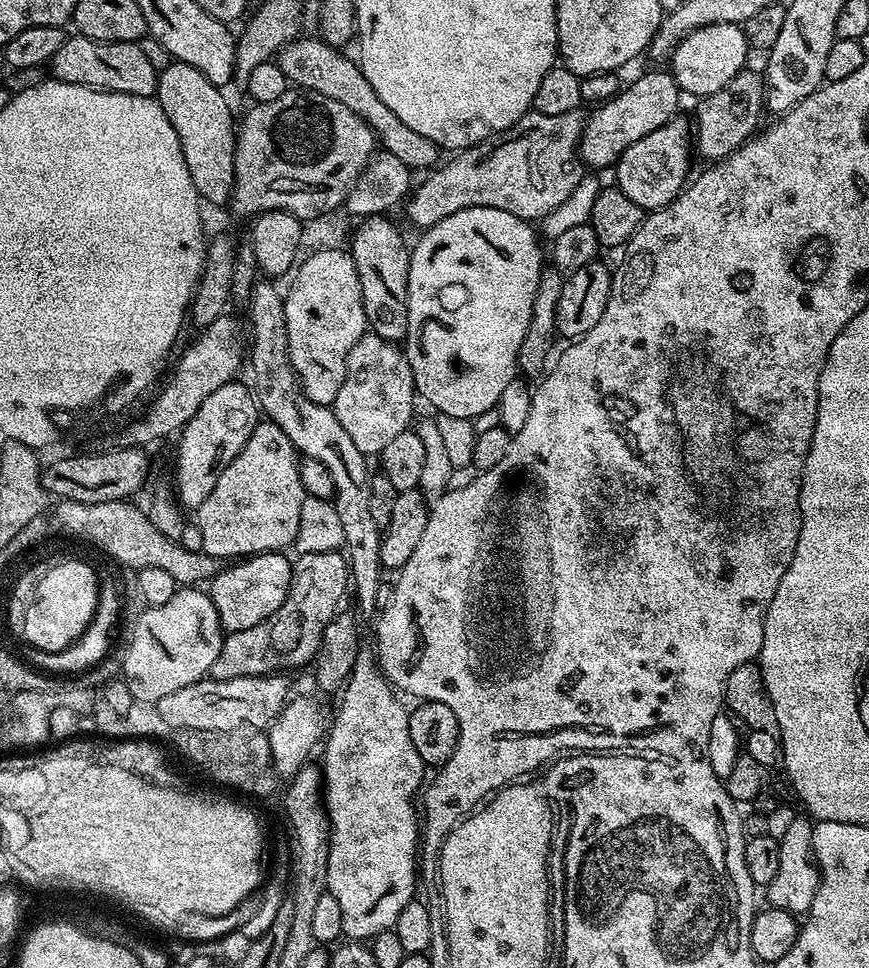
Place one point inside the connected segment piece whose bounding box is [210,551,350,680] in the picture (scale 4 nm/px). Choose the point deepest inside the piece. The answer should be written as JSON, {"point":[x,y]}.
{"point":[291,636]}

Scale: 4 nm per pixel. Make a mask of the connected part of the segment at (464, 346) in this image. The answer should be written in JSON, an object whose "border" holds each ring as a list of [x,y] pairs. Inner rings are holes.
{"border":[[[471,208],[471,209],[470,209],[470,210],[458,210],[458,214],[450,214],[450,218],[442,218],[442,222],[438,222],[438,223],[437,223],[437,224],[436,224],[436,225],[435,225],[435,226],[433,226],[433,228],[429,228],[429,229],[427,229],[427,231],[425,231],[425,232],[424,232],[424,233],[423,233],[423,235],[421,235],[421,236],[424,236],[424,237],[422,237],[422,238],[421,238],[421,240],[420,240],[420,241],[418,241],[418,242],[417,242],[417,244],[415,244],[415,243],[413,243],[413,244],[412,244],[412,245],[411,245],[411,248],[410,248],[410,270],[409,270],[409,271],[408,271],[408,334],[407,334],[407,337],[406,337],[406,355],[407,355],[407,357],[408,357],[408,361],[409,361],[409,362],[410,362],[410,370],[411,370],[411,371],[412,371],[412,373],[413,373],[413,374],[414,374],[414,382],[415,382],[415,383],[416,383],[416,386],[415,386],[415,391],[416,391],[416,392],[417,392],[417,393],[418,393],[418,396],[419,396],[419,399],[420,399],[420,396],[421,396],[421,398],[422,398],[422,399],[424,399],[424,400],[425,400],[425,402],[426,402],[426,403],[428,403],[428,404],[429,404],[429,406],[430,406],[430,407],[432,407],[432,408],[437,408],[437,409],[436,409],[436,410],[435,410],[435,411],[436,411],[436,412],[437,412],[437,413],[439,413],[439,415],[442,415],[442,416],[449,416],[449,417],[450,417],[450,418],[466,418],[466,419],[467,419],[467,420],[471,420],[471,421],[473,421],[473,420],[474,420],[474,419],[475,419],[475,417],[476,417],[476,416],[478,416],[478,415],[480,415],[480,414],[483,414],[483,413],[485,413],[485,412],[487,412],[487,411],[488,411],[488,410],[490,410],[490,409],[491,409],[491,408],[495,408],[495,407],[497,407],[497,405],[499,405],[499,402],[500,402],[500,399],[501,399],[501,398],[502,398],[502,390],[506,390],[506,385],[508,385],[508,383],[509,383],[509,382],[511,382],[511,380],[514,380],[514,379],[517,379],[517,376],[518,376],[518,365],[517,365],[517,362],[516,362],[516,355],[517,355],[517,354],[518,354],[518,350],[519,350],[519,349],[520,349],[520,347],[521,347],[521,346],[522,346],[522,338],[526,338],[526,330],[527,330],[527,329],[528,329],[528,327],[529,327],[529,326],[530,326],[530,318],[531,318],[531,317],[532,317],[532,311],[533,311],[533,310],[534,310],[534,294],[535,294],[535,293],[536,293],[536,291],[537,291],[537,290],[538,290],[538,278],[539,278],[539,277],[540,277],[540,272],[541,272],[541,271],[542,271],[542,270],[543,270],[543,269],[544,269],[544,267],[546,267],[546,256],[545,256],[545,253],[544,253],[544,256],[543,256],[543,254],[542,254],[542,253],[540,253],[540,240],[541,240],[541,237],[540,237],[540,236],[539,236],[539,235],[538,235],[538,232],[537,232],[537,236],[538,236],[538,237],[536,237],[536,232],[535,232],[535,230],[534,230],[534,229],[532,229],[532,228],[535,228],[535,227],[533,227],[533,225],[532,225],[532,224],[531,224],[531,223],[529,223],[529,221],[526,221],[526,220],[523,220],[523,219],[522,219],[522,218],[518,218],[518,217],[517,217],[517,216],[515,216],[515,215],[514,215],[514,214],[506,214],[506,210],[494,210],[494,209],[493,209],[493,208]]]}

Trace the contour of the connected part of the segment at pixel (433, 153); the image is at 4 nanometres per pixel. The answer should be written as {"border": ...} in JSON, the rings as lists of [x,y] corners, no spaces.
{"border":[[[297,38],[281,48],[278,63],[282,74],[286,74],[288,81],[295,87],[304,88],[307,92],[317,92],[326,98],[334,98],[334,102],[342,102],[342,106],[354,110],[354,114],[358,114],[362,122],[366,122],[366,126],[370,126],[370,130],[376,134],[379,147],[385,152],[394,154],[394,158],[406,162],[410,170],[416,168],[431,170],[437,167],[442,149],[434,142],[430,142],[430,138],[422,138],[422,134],[410,130],[410,126],[406,126],[406,122],[402,122],[402,118],[398,118],[394,110],[390,110],[390,106],[386,106],[386,102],[378,98],[378,94],[374,94],[374,86],[366,82],[359,63],[353,57],[351,60],[350,57],[343,56],[344,54],[343,51],[324,43],[319,38],[313,40]]]}

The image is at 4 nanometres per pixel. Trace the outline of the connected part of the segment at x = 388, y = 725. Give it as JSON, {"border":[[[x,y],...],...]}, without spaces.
{"border":[[[371,651],[360,652],[343,694],[323,745],[324,806],[332,824],[327,891],[338,898],[344,936],[352,942],[368,942],[380,932],[395,929],[402,906],[418,892],[418,793],[425,783],[426,766],[410,742],[409,709],[400,705],[401,697],[384,679]]]}

